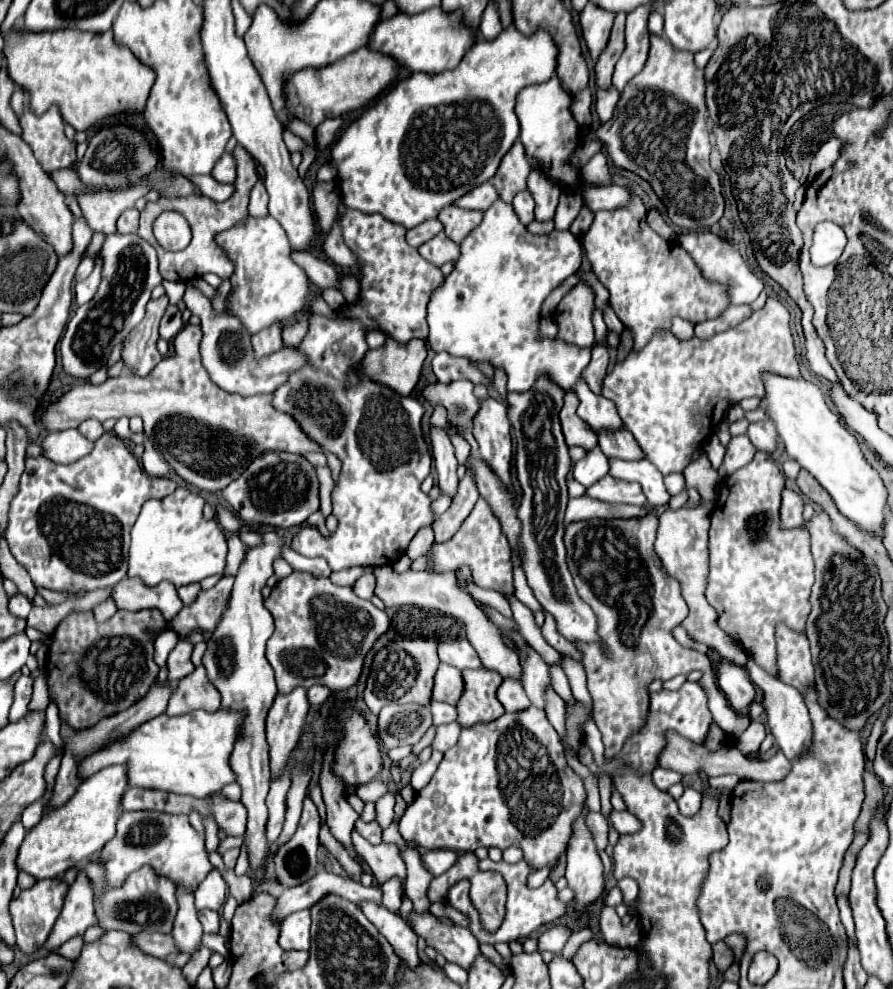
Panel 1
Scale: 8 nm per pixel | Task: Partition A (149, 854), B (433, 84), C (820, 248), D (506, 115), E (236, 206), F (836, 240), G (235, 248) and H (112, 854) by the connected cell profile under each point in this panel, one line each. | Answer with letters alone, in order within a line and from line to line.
A H
B D
C F
E
G

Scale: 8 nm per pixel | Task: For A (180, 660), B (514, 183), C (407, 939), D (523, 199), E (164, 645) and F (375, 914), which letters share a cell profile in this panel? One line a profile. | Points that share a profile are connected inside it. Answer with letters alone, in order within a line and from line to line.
A
B
C F
D
E

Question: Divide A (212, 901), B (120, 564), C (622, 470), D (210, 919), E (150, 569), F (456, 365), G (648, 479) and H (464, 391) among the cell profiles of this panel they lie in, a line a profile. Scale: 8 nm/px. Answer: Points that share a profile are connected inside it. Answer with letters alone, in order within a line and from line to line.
A
B
C G
D
E
F
H

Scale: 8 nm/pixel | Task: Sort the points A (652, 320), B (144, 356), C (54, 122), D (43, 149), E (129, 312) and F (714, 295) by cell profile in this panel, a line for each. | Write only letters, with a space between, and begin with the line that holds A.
A F
B
C D
E

